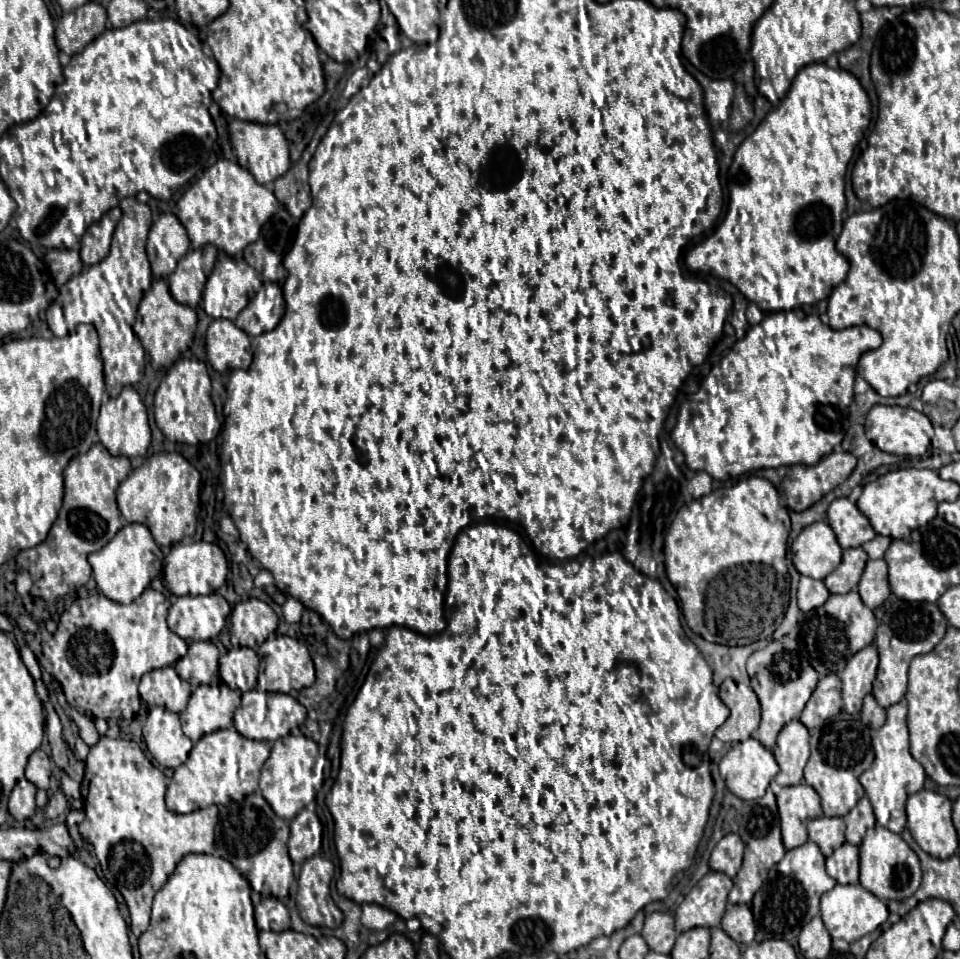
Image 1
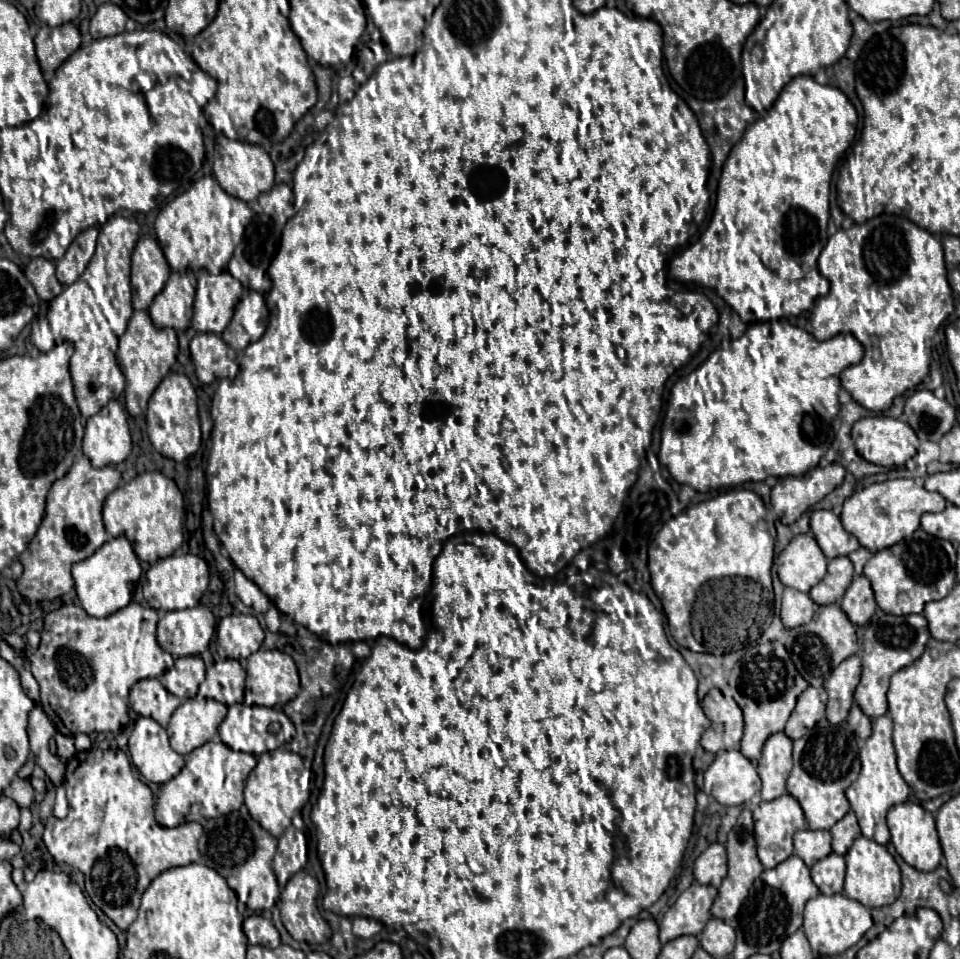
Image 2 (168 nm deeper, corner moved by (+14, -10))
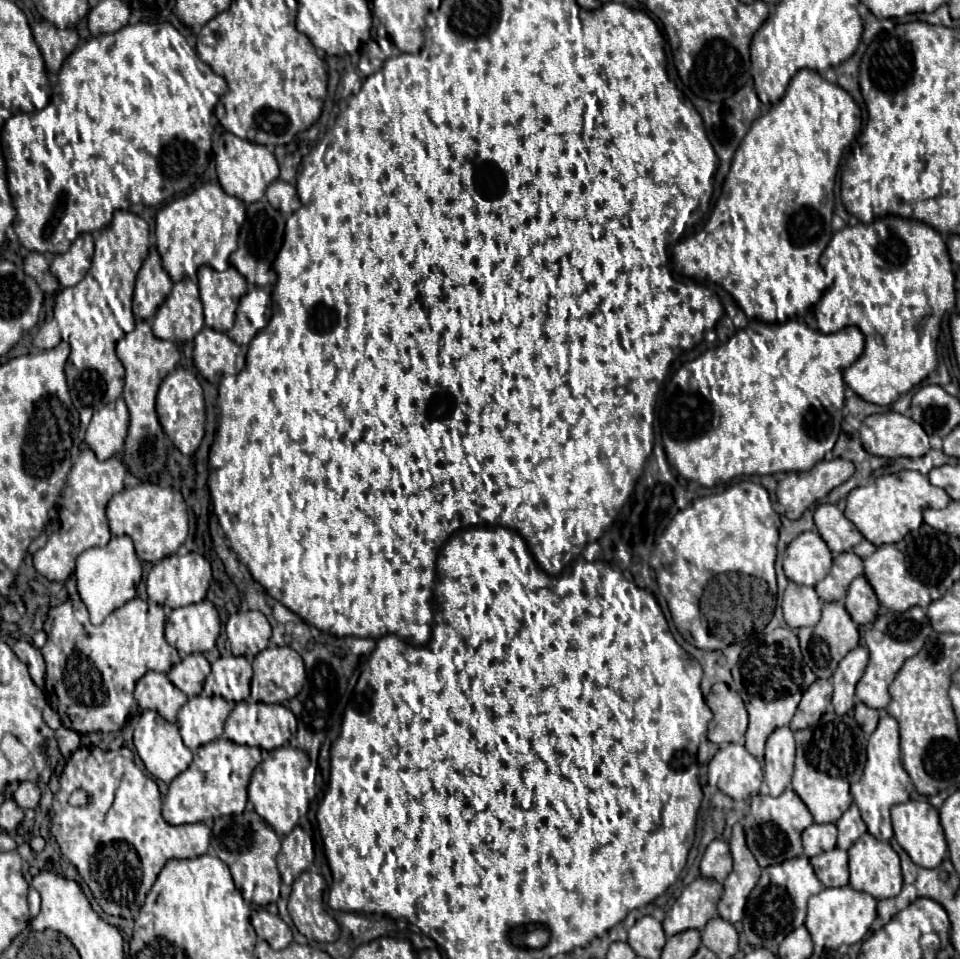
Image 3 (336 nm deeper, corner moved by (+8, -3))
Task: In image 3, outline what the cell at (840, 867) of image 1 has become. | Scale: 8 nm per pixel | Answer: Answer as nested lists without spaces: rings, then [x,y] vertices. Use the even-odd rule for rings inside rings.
[[[834,847],[816,857],[810,857],[816,877],[824,887],[844,887],[848,885],[848,855],[846,851]]]

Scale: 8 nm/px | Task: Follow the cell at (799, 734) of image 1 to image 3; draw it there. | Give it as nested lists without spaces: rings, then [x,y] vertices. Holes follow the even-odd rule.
[[[780,727],[766,741],[766,763],[764,763],[764,781],[772,797],[778,797],[792,779],[794,771],[796,743],[790,727]]]

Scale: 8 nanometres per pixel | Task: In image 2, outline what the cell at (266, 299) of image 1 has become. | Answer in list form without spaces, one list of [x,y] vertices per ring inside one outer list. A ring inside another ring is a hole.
[[[250,292],[234,310],[230,324],[222,332],[222,340],[226,340],[226,344],[230,344],[234,350],[244,350],[264,334],[268,322],[269,311],[264,296],[258,292]]]

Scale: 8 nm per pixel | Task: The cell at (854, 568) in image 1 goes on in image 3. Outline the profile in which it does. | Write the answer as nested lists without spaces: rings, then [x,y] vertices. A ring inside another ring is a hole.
[[[846,551],[846,553],[834,555],[834,565],[832,565],[830,575],[816,585],[816,591],[818,591],[820,599],[842,601],[846,597],[848,585],[856,577],[860,577],[862,571],[864,571],[862,559],[856,553]]]

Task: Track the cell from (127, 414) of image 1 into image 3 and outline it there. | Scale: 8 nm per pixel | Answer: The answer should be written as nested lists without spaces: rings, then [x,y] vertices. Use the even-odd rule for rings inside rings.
[[[116,399],[112,405],[98,409],[86,429],[86,443],[100,461],[112,457],[124,447],[128,431],[128,409],[124,399]]]

